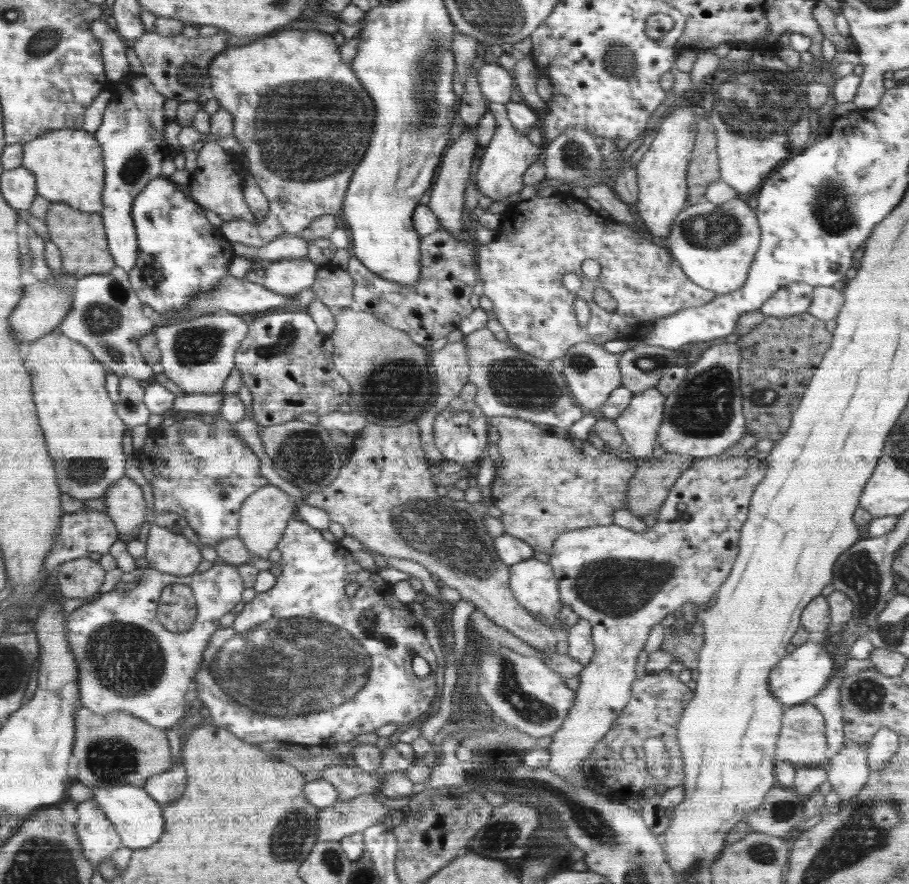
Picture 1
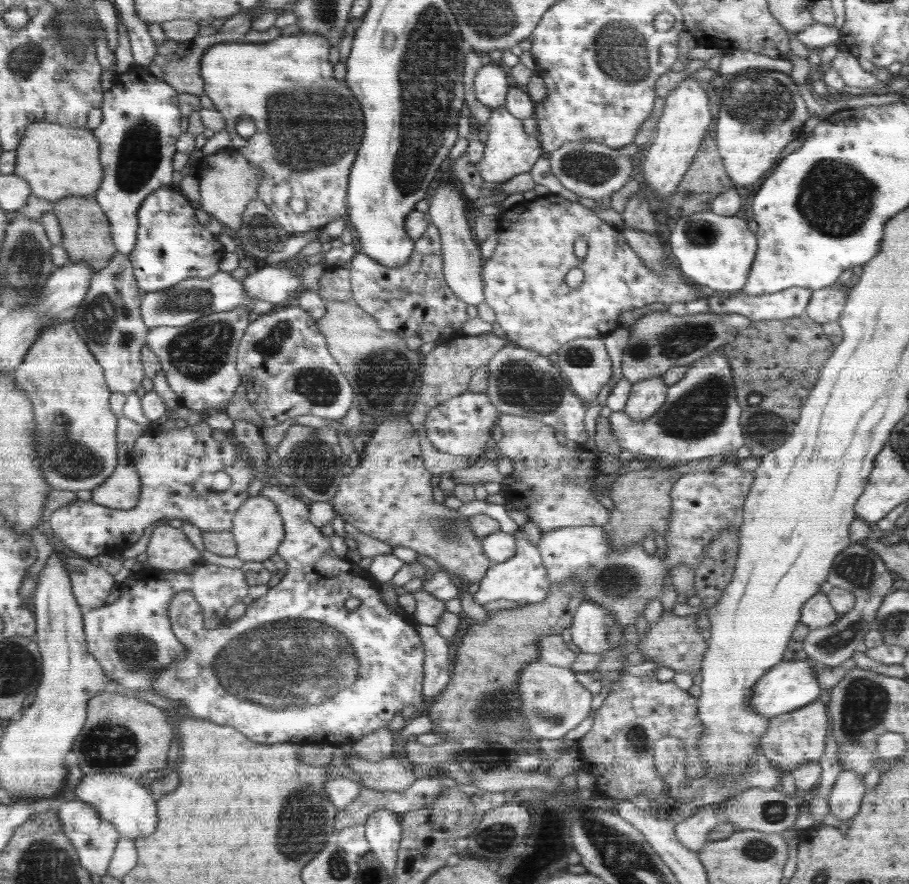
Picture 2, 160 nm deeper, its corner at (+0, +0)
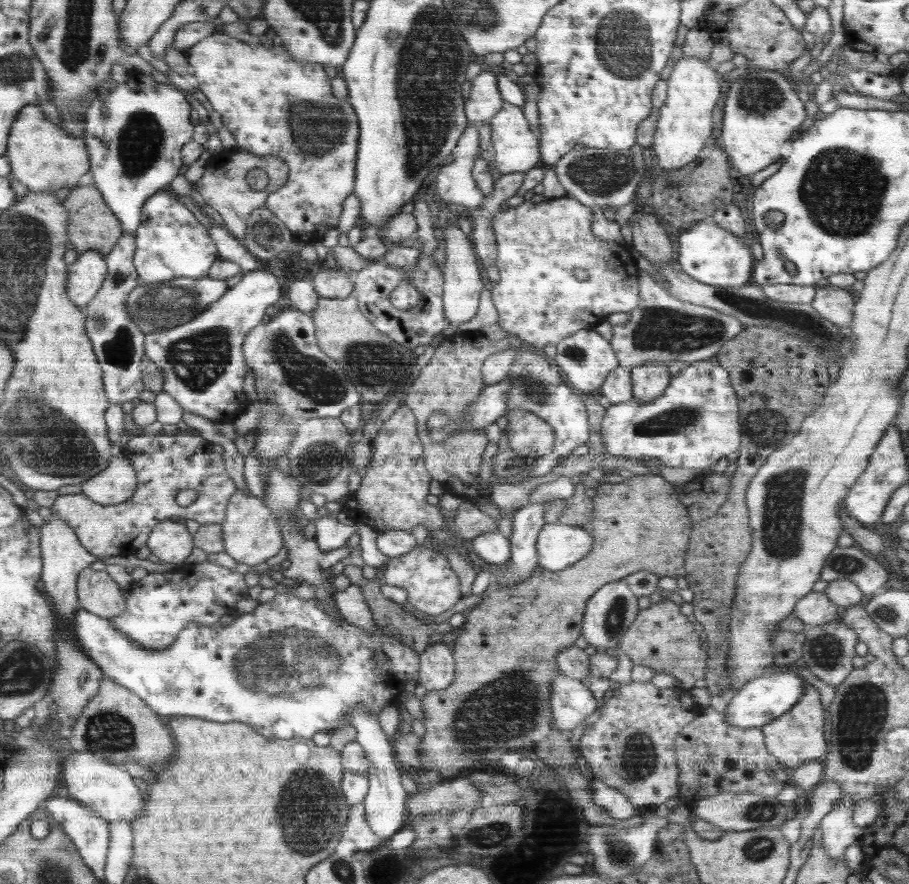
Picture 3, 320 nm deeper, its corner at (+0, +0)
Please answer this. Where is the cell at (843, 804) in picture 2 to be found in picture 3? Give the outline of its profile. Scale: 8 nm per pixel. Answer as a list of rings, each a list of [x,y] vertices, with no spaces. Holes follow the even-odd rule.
[[[843,793],[840,801],[834,803],[832,811],[819,824],[822,832],[822,847],[826,856],[833,860],[844,858],[846,848],[859,844],[864,827],[854,826],[852,818],[856,810],[854,794]]]

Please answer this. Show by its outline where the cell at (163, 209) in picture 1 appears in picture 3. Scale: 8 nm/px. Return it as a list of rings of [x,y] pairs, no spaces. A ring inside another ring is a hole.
[[[166,191],[153,194],[141,212],[141,226],[137,229],[136,256],[133,262],[136,265],[137,273],[140,275],[140,283],[159,283],[176,280],[178,277],[200,278],[206,277],[212,263],[219,258],[214,241],[211,239],[208,230],[192,216],[188,208],[184,208],[174,196]]]

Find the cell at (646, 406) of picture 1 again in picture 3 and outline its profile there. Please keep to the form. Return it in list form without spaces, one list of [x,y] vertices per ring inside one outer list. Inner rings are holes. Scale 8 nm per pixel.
[[[648,362],[629,372],[633,380],[633,398],[638,402],[652,402],[663,397],[672,381],[667,364],[660,362]]]

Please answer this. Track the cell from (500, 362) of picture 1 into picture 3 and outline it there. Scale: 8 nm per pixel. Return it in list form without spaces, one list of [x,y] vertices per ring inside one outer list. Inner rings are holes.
[[[520,351],[506,376],[506,380],[510,380],[506,407],[508,410],[524,409],[545,419],[556,431],[554,452],[558,456],[566,457],[570,456],[576,446],[586,443],[588,436],[591,436],[591,430],[588,430],[589,416],[586,416],[585,401],[582,396],[574,394],[572,388],[562,380],[558,368],[557,364],[550,364],[544,354]]]

